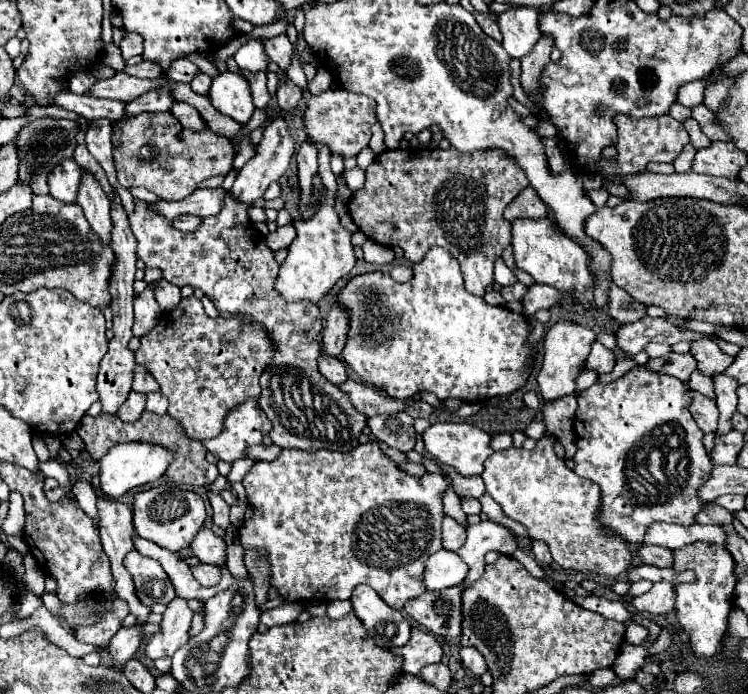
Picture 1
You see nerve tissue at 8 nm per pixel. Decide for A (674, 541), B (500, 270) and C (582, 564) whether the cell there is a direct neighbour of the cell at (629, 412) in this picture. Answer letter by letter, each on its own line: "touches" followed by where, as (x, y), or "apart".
A: touches (665, 522)
B: apart
C: touches (599, 506)

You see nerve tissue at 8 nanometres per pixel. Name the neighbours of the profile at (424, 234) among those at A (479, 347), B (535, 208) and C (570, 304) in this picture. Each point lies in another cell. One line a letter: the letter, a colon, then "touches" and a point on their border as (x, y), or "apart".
A: touches (458, 267)
B: touches (509, 202)
C: touches (511, 233)

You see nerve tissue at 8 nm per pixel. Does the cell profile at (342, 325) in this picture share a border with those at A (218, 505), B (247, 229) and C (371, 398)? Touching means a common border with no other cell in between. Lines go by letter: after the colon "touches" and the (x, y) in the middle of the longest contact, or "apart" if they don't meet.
A: apart
B: touches (321, 338)
C: apart

